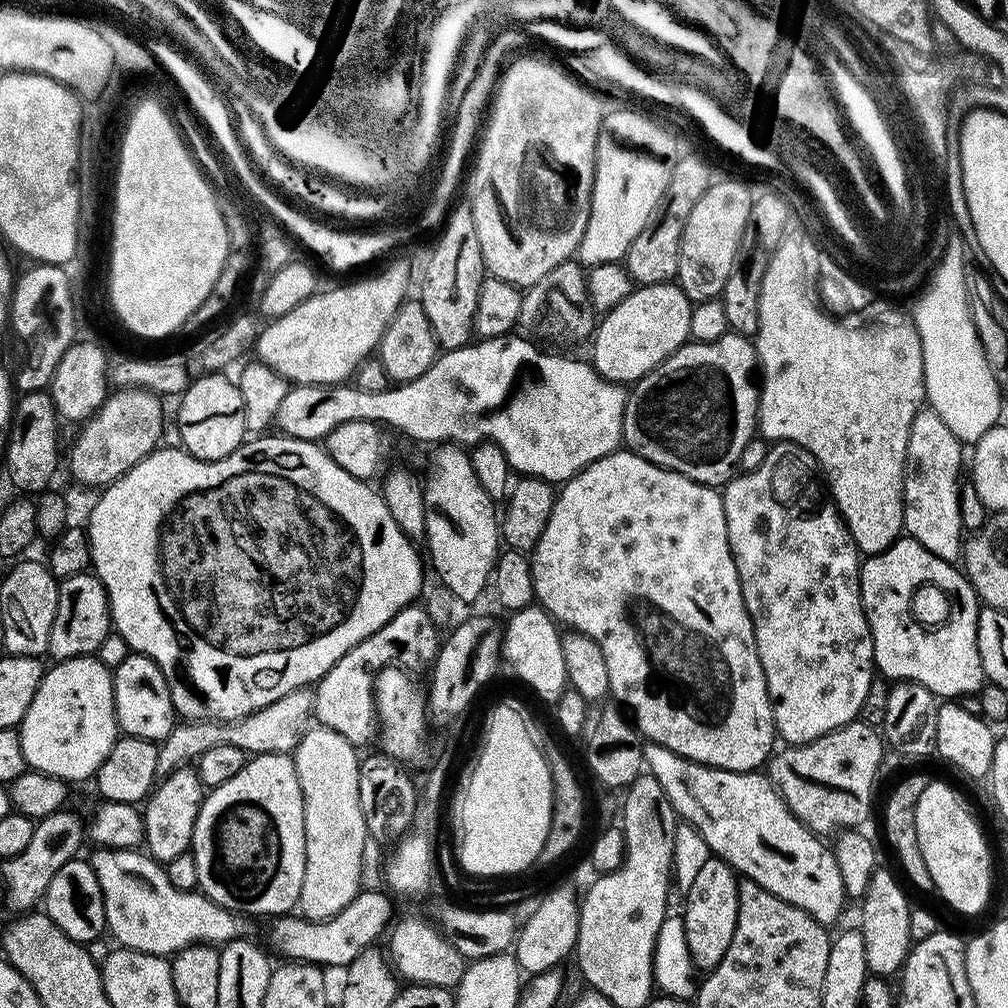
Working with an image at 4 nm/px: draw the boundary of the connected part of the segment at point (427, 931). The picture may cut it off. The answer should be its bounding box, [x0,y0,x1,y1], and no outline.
[387,914,462,990]

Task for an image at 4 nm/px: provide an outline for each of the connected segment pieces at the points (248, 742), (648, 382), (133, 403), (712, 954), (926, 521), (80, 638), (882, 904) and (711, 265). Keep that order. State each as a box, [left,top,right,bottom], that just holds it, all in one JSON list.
[[156,687,315,778],[623,330,760,486],[68,388,164,489],[682,856,740,971],[904,410,966,562],[47,571,112,662],[858,866,914,978],[676,180,754,302]]

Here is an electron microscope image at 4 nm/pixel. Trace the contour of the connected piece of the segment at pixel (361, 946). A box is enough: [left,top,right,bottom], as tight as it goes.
[268,891,393,969]

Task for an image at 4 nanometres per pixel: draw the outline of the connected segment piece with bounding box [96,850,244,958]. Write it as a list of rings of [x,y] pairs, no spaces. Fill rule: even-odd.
[[[104,850],[99,853],[100,864],[96,868],[97,878],[101,884],[101,894],[104,899],[105,914],[108,918],[120,916],[110,924],[110,932],[116,935],[117,945],[133,948],[146,954],[154,954],[165,958],[181,952],[194,943],[223,946],[229,940],[235,940],[244,928],[243,919],[228,908],[215,904],[211,898],[197,890],[183,892],[170,886],[170,878],[165,865],[149,858],[140,850]]]

